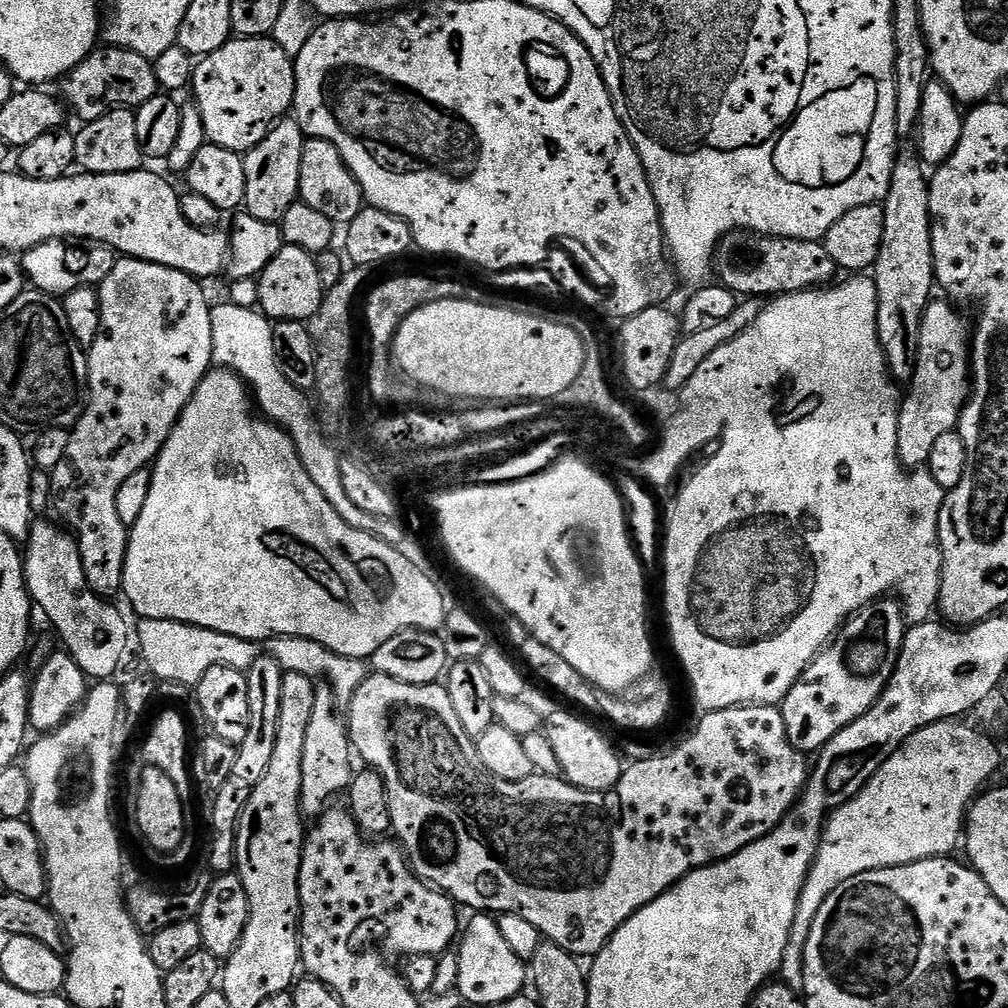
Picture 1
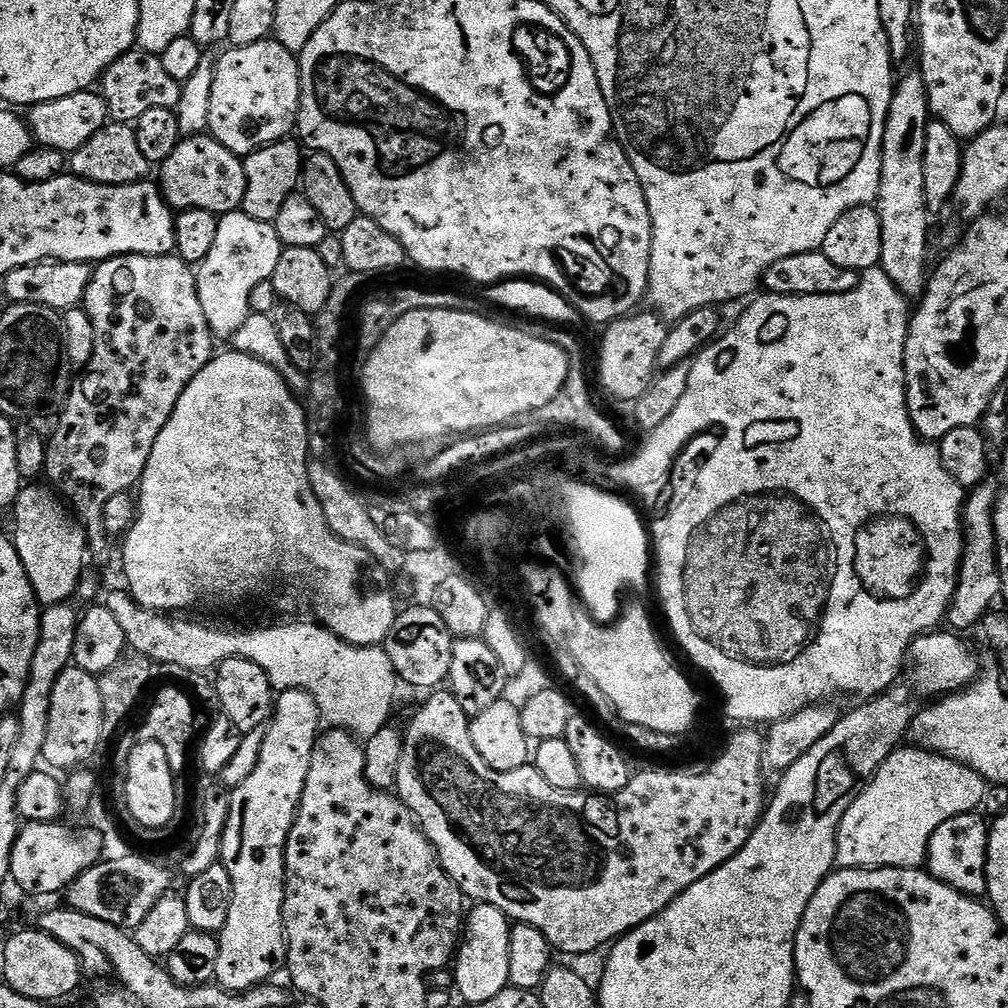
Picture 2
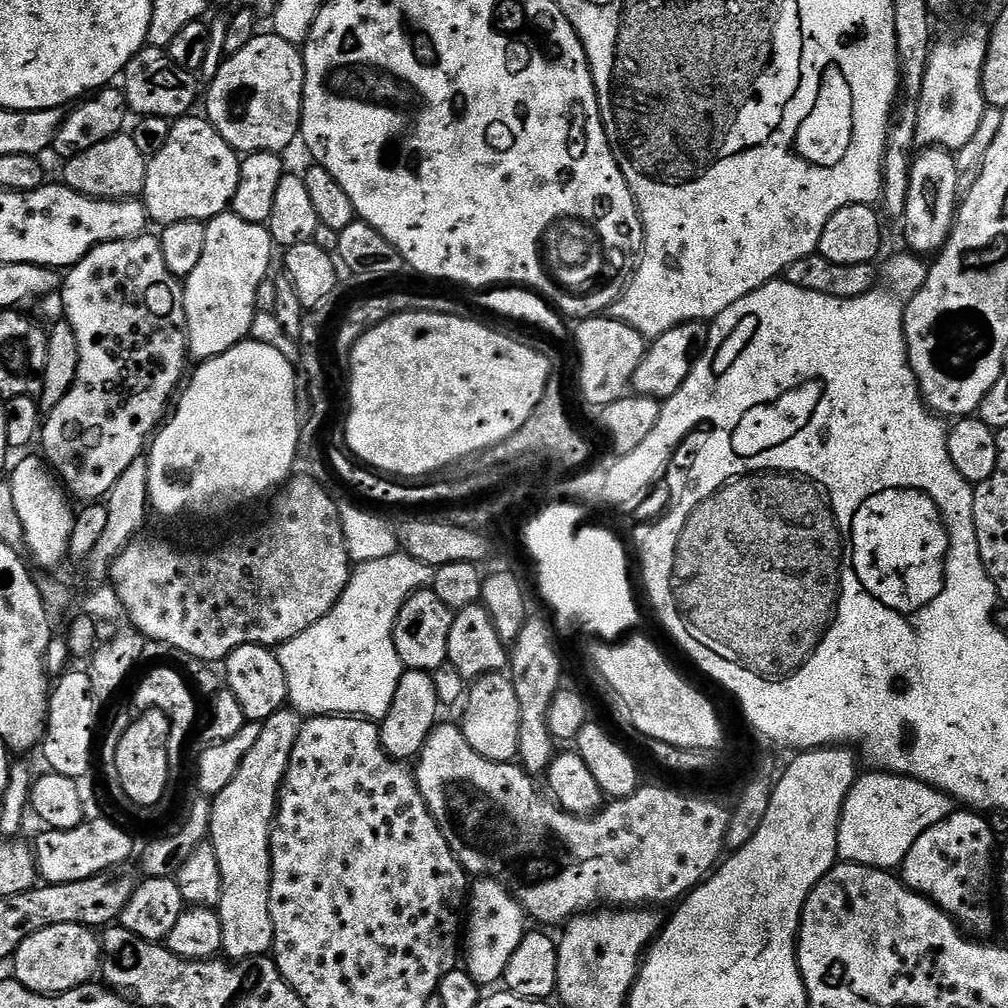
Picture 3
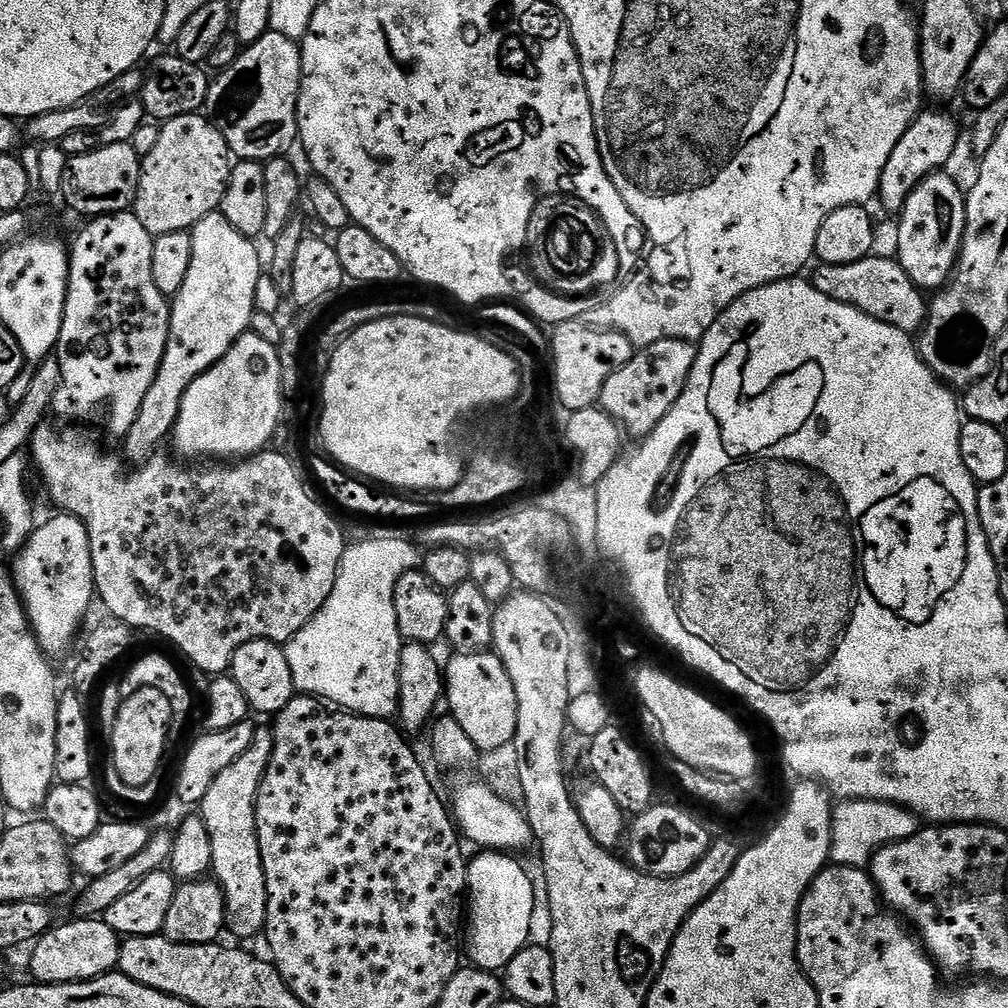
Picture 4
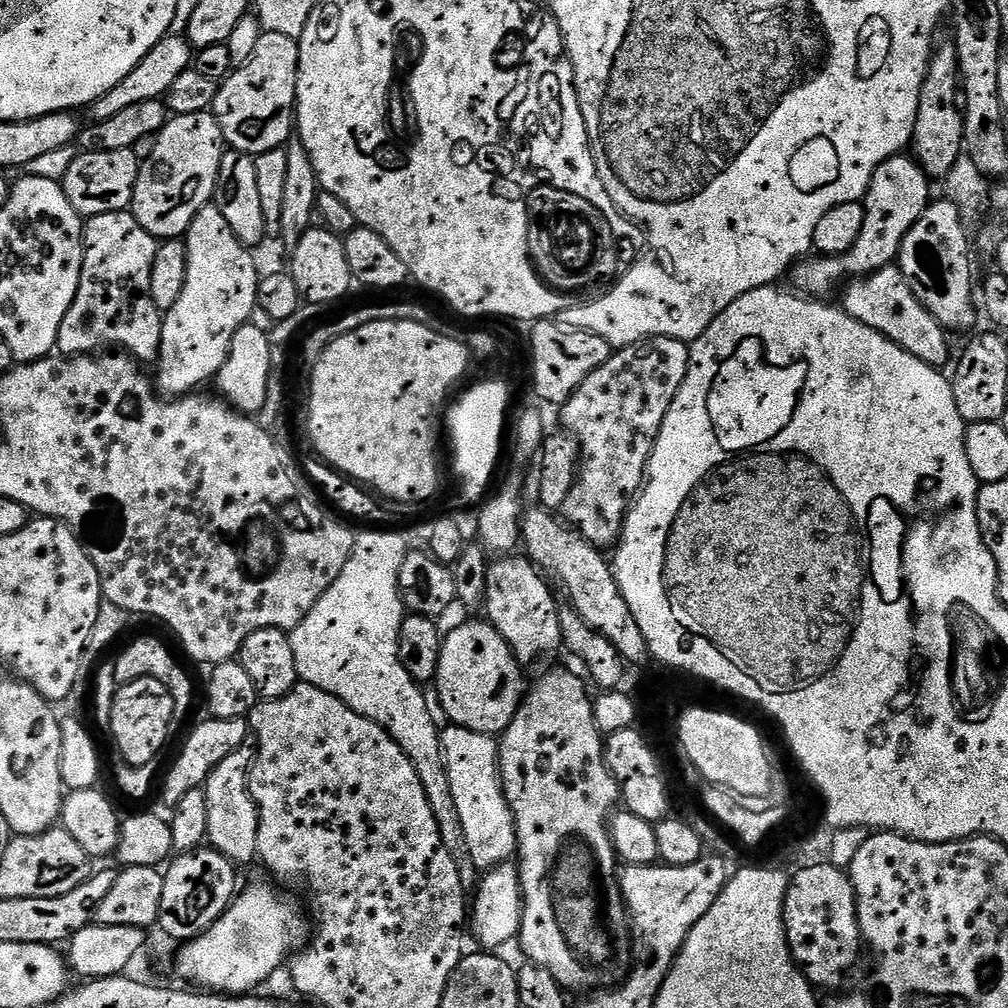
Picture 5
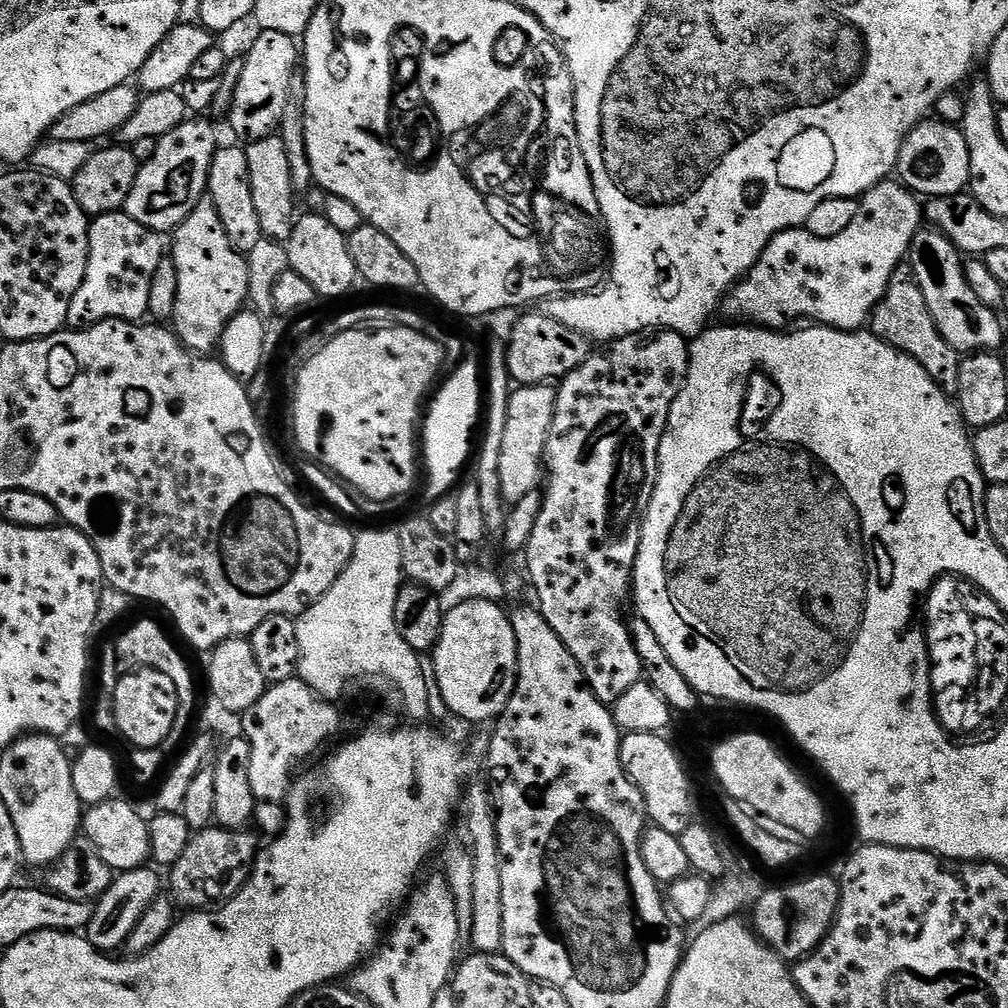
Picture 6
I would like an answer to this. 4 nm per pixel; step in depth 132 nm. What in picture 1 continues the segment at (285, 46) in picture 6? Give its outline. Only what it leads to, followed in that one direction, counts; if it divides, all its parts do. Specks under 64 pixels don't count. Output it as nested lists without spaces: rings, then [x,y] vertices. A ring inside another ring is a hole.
[[[233,38],[229,40],[226,46],[214,50],[214,54],[203,57],[195,65],[190,92],[196,95],[194,97],[194,103],[196,109],[202,114],[202,126],[206,126],[206,134],[208,135],[207,143],[217,144],[231,152],[246,154],[251,148],[258,146],[258,142],[262,142],[262,138],[266,138],[266,134],[274,125],[280,123],[281,120],[285,119],[293,111],[296,102],[296,66],[293,57],[288,56],[286,50],[282,50],[282,46],[278,46],[270,38]]]

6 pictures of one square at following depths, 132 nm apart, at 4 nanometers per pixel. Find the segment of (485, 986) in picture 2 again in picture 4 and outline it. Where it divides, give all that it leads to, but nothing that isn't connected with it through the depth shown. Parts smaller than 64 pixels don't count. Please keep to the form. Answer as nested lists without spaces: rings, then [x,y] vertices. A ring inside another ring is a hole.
[[[480,850],[475,853],[476,857],[471,857],[468,860],[468,890],[466,893],[466,956],[468,956],[475,967],[480,968],[484,972],[493,974],[499,973],[505,966],[512,961],[514,954],[518,954],[522,949],[528,947],[528,935],[530,934],[530,914],[533,913],[533,887],[530,886],[530,881],[526,878],[525,871],[519,859],[512,857],[515,855],[509,854],[507,851],[493,852],[491,850]]]

